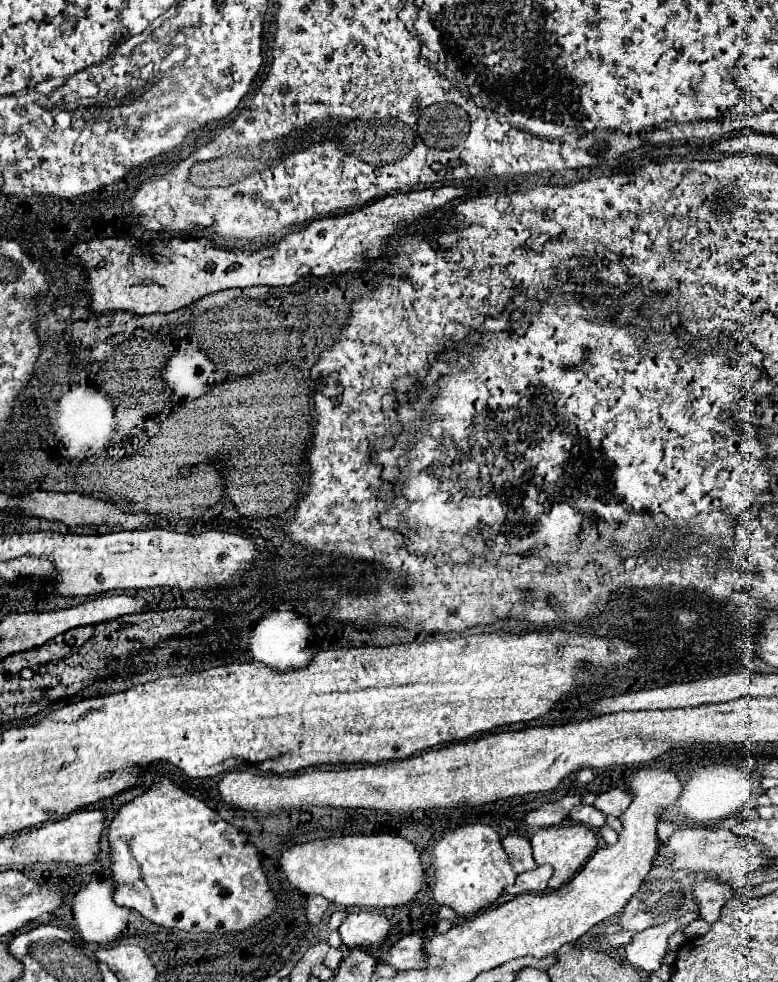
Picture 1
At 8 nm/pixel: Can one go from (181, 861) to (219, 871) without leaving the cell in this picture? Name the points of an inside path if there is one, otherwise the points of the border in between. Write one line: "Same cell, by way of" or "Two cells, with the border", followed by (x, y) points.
Same cell, by way of (200, 863)

